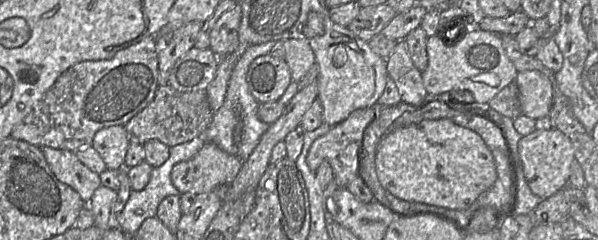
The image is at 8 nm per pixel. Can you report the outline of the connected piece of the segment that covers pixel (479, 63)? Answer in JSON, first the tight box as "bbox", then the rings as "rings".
{"bbox":[421,23,518,107],"rings":[[[461,23],[456,27],[461,27],[460,34],[451,43],[447,35],[441,33],[427,39],[428,65],[421,73],[427,94],[450,107],[459,103],[449,94],[457,91],[469,91],[476,103],[489,103],[504,87],[515,81],[518,71],[506,55],[501,35],[468,25],[462,28]]]}

